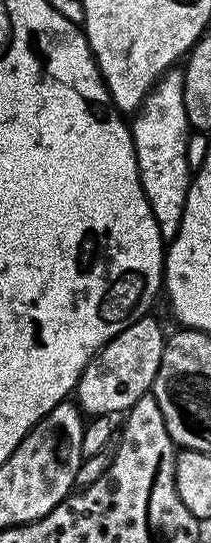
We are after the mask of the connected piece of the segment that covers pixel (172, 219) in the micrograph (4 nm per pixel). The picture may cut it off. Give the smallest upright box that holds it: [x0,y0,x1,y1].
[129,69,193,241]

